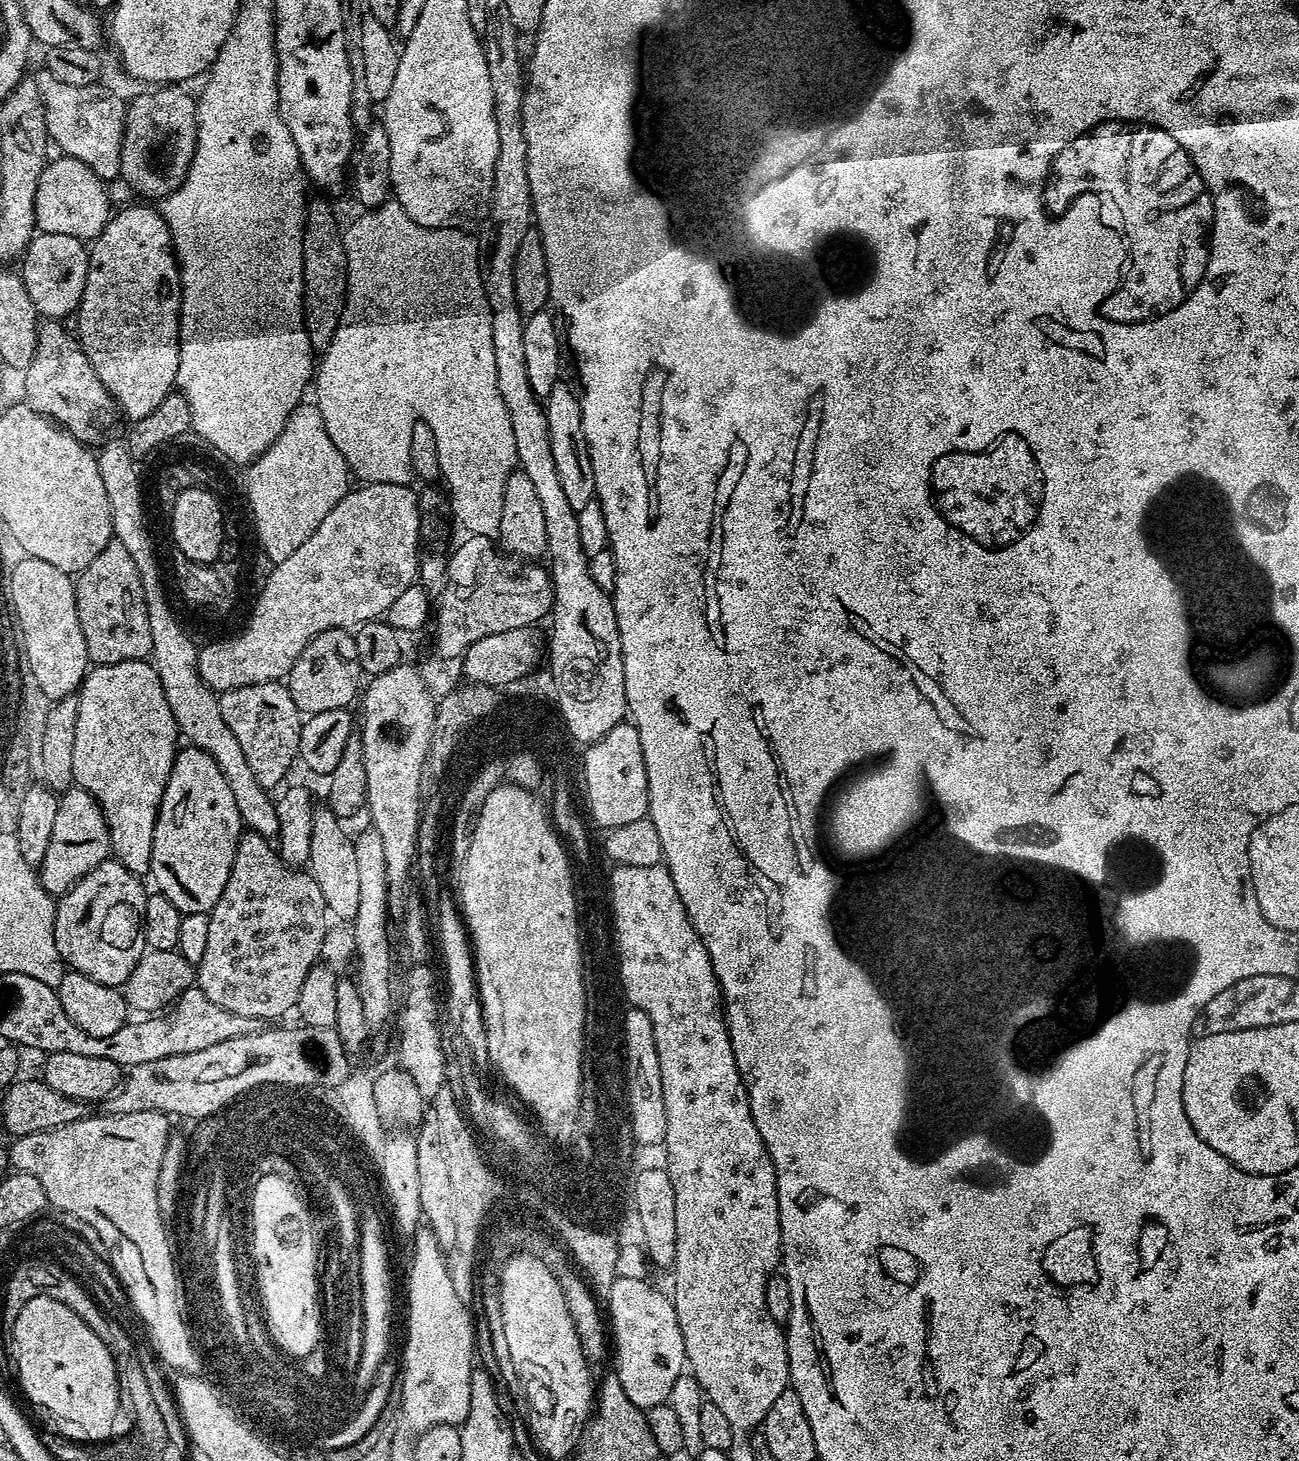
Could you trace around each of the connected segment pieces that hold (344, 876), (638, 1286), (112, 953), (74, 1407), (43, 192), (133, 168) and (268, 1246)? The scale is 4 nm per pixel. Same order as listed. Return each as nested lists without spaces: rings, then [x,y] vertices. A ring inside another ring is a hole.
[[[316,806],[312,810],[310,834],[310,854],[306,865],[307,871],[318,882],[322,898],[329,913],[345,922],[351,922],[358,914],[360,898],[360,880],[358,878],[358,861],[354,855],[355,839],[343,828],[341,817],[335,816],[331,808]]]
[[[616,1276],[606,1291],[610,1321],[610,1336],[616,1339],[616,1368],[614,1374],[622,1382],[622,1390],[634,1406],[650,1409],[667,1404],[670,1390],[686,1368],[684,1339],[678,1326],[678,1314],[667,1291],[659,1292],[645,1279]]]
[[[114,858],[103,860],[98,866],[94,866],[94,870],[90,870],[66,895],[56,900],[56,917],[54,918],[54,942],[58,946],[58,954],[63,958],[65,965],[73,972],[80,972],[84,976],[94,978],[96,982],[102,982],[111,988],[120,988],[125,985],[131,976],[131,972],[136,966],[141,956],[146,951],[144,942],[144,915],[146,914],[146,902],[148,901],[149,889],[144,889],[144,884],[137,873],[126,870],[126,866],[122,866]]]
[[[40,1296],[34,1298],[33,1301],[26,1303],[26,1306],[23,1306],[22,1312],[15,1316],[11,1321],[12,1324],[12,1344],[10,1343],[11,1351],[14,1353],[16,1351],[16,1360],[14,1356],[14,1372],[18,1377],[19,1387],[23,1390],[30,1399],[33,1400],[36,1404],[41,1404],[48,1412],[53,1412],[60,1420],[65,1420],[68,1424],[73,1424],[74,1427],[80,1431],[79,1439],[84,1442],[104,1442],[113,1435],[112,1427],[116,1424],[116,1411],[121,1411],[122,1408],[122,1384],[118,1379],[118,1360],[116,1362],[115,1358],[112,1357],[112,1352],[108,1349],[109,1345],[105,1340],[100,1338],[94,1330],[90,1328],[78,1316],[74,1314],[74,1310],[68,1309],[63,1305],[62,1302],[56,1301],[54,1298]]]
[[[60,154],[49,159],[48,165],[42,170],[42,178],[38,178],[38,190],[34,194],[34,214],[36,215],[36,226],[40,232],[49,232],[50,234],[70,234],[70,238],[78,238],[85,242],[91,242],[96,239],[98,234],[102,234],[102,230],[107,226],[110,217],[113,215],[114,208],[108,205],[108,192],[105,181],[98,178],[98,174],[94,174],[94,170],[90,170],[90,166],[86,166],[86,162],[78,162],[78,158],[70,158],[69,156]]]
[[[156,86],[151,90],[144,90],[141,96],[136,96],[127,105],[124,113],[124,145],[120,151],[120,174],[119,179],[125,180],[134,191],[140,196],[157,196],[157,198],[163,198],[173,192],[177,186],[184,180],[188,173],[188,166],[194,156],[194,150],[196,149],[196,100],[194,96],[191,96],[188,92],[183,92],[185,89],[180,86]]]
[[[275,1173],[263,1179],[255,1195],[250,1199],[252,1205],[252,1228],[250,1243],[252,1260],[256,1264],[256,1287],[260,1294],[260,1306],[264,1314],[264,1323],[268,1325],[268,1334],[272,1343],[288,1358],[308,1356],[322,1344],[322,1315],[320,1306],[320,1286],[316,1279],[316,1244],[318,1232],[312,1229],[312,1216],[308,1213],[305,1197],[293,1194],[288,1188],[287,1175]]]

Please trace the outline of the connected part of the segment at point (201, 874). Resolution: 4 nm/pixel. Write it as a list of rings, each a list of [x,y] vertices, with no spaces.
[[[181,747],[176,753],[176,761],[160,803],[160,813],[154,826],[150,876],[156,879],[156,884],[160,887],[157,888],[159,895],[170,898],[170,902],[178,906],[181,914],[209,913],[218,902],[218,898],[222,898],[222,890],[226,890],[226,878],[230,878],[234,854],[238,850],[238,842],[246,827],[238,812],[238,805],[234,802],[234,793],[223,777],[218,763],[200,748],[185,747]]]

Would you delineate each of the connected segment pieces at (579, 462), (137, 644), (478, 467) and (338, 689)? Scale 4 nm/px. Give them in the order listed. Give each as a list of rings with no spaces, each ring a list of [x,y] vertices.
[[[565,382],[556,383],[543,401],[546,423],[549,426],[550,447],[558,470],[559,481],[573,510],[580,512],[586,502],[596,495],[594,486],[594,462],[590,460],[590,450],[586,442],[586,430],[582,428],[582,410],[579,395]]]
[[[109,540],[108,545],[75,577],[78,626],[86,638],[89,661],[97,664],[117,664],[127,660],[151,657],[151,628],[143,597],[142,580],[138,569],[120,541]]]
[[[389,198],[376,208],[359,213],[361,216],[349,228],[343,229],[344,249],[346,250],[346,274],[348,275],[348,293],[330,346],[322,350],[321,358],[314,368],[314,403],[321,411],[326,431],[334,445],[341,451],[348,463],[349,473],[364,484],[407,484],[414,480],[410,460],[411,430],[416,420],[421,420],[437,439],[437,456],[440,463],[440,476],[446,485],[447,496],[452,504],[452,514],[457,525],[472,532],[476,538],[496,538],[500,535],[502,522],[502,494],[506,494],[506,478],[517,467],[514,431],[510,424],[510,414],[498,390],[498,379],[494,364],[493,327],[491,326],[490,304],[483,290],[482,278],[479,277],[479,248],[477,241],[455,228],[423,228],[418,226],[402,210],[395,198]]]
[[[343,628],[326,630],[308,643],[306,650],[298,654],[294,666],[286,677],[286,687],[294,698],[294,706],[302,714],[313,716],[322,714],[322,710],[348,708],[357,703],[362,692],[362,673],[358,662],[356,637]]]

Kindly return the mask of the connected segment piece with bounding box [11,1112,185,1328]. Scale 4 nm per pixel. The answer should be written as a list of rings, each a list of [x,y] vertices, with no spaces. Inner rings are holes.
[[[163,1112],[101,1115],[87,1114],[81,1120],[58,1129],[15,1137],[11,1141],[11,1167],[34,1174],[34,1178],[42,1182],[42,1190],[46,1190],[46,1198],[53,1209],[56,1207],[69,1212],[74,1219],[89,1224],[96,1231],[97,1238],[108,1251],[107,1263],[124,1288],[127,1303],[147,1328],[152,1324],[176,1324],[176,1320],[185,1320],[180,1304],[176,1304],[177,1280],[176,1276],[172,1276],[178,1260],[172,1257],[172,1244],[168,1241],[169,1225],[158,1208],[159,1166],[170,1135],[169,1117]],[[156,1316],[172,1316],[172,1320],[156,1320]]]

